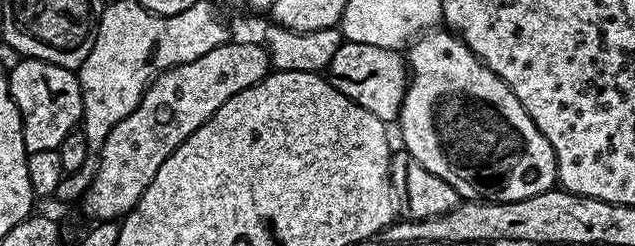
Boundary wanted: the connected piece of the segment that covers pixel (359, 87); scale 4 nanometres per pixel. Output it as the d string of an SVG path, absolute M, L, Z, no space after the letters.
M343 41L326 67L325 76L337 91L341 91L341 95L353 99L353 103L365 107L365 111L373 111L377 119L391 123L398 118L409 80L407 62L400 50Z

